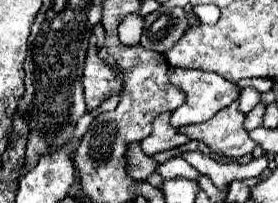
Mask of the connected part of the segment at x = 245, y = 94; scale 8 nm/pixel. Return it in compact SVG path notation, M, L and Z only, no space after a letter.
M246 88L238 94L238 110L242 114L250 112L260 102L260 92L254 92L254 88Z

